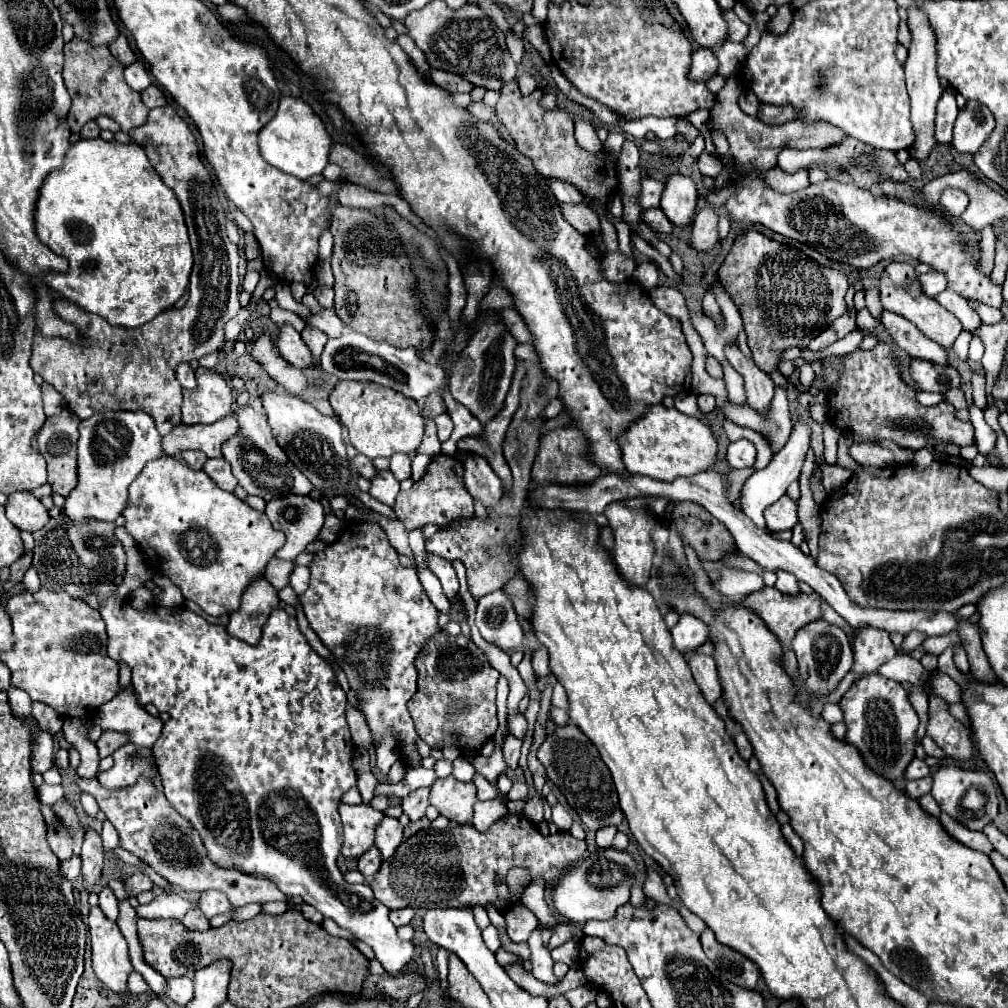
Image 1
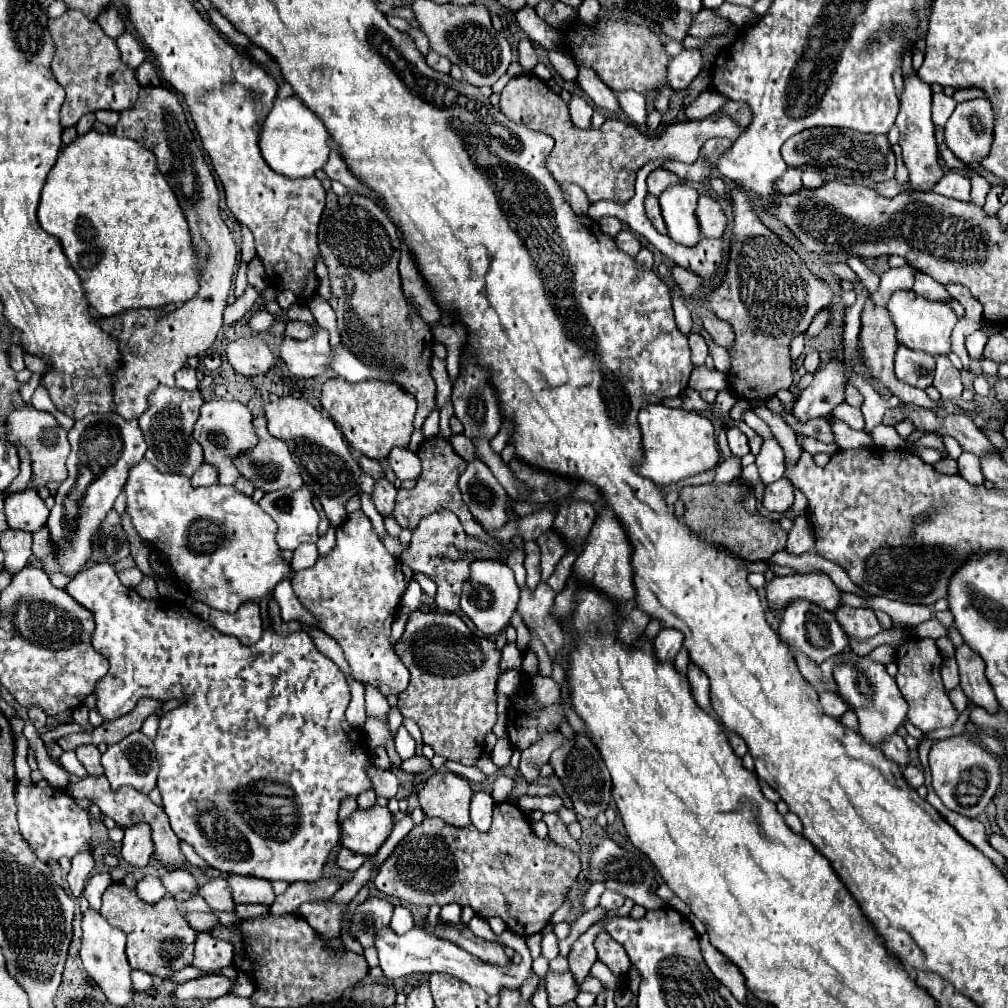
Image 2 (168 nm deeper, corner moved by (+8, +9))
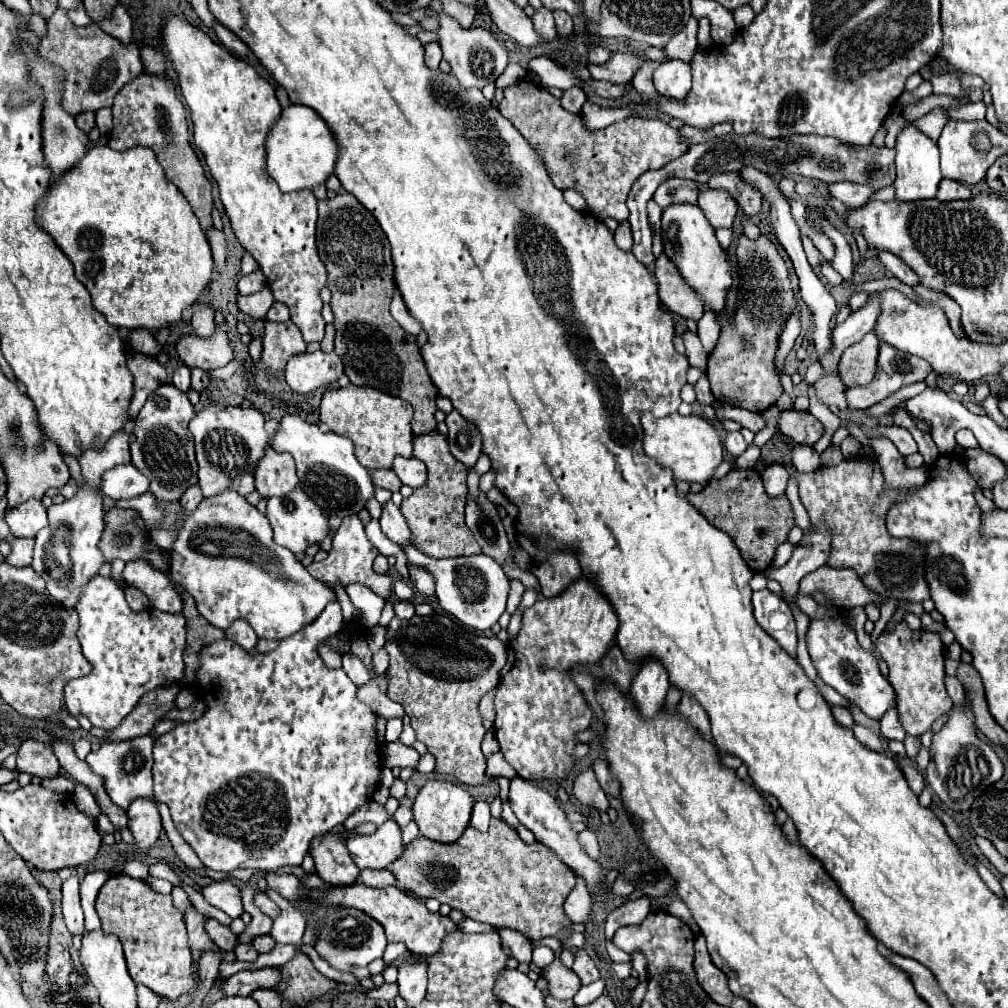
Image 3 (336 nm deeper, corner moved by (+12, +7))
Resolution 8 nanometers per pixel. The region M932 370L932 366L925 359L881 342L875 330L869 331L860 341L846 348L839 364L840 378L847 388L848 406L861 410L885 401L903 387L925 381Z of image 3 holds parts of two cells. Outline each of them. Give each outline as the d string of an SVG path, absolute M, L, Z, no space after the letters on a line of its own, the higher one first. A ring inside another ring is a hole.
M872 330L844 350L839 373L846 388L870 385L877 371L880 346L878 334Z
M881 342L880 352L877 360L877 371L874 379L869 386L856 386L847 388L846 398L848 406L856 409L867 410L869 407L885 401L887 398L894 396L898 390L903 387L925 381L929 373L932 372L932 366L925 359L909 355L896 347L891 347L888 343Z

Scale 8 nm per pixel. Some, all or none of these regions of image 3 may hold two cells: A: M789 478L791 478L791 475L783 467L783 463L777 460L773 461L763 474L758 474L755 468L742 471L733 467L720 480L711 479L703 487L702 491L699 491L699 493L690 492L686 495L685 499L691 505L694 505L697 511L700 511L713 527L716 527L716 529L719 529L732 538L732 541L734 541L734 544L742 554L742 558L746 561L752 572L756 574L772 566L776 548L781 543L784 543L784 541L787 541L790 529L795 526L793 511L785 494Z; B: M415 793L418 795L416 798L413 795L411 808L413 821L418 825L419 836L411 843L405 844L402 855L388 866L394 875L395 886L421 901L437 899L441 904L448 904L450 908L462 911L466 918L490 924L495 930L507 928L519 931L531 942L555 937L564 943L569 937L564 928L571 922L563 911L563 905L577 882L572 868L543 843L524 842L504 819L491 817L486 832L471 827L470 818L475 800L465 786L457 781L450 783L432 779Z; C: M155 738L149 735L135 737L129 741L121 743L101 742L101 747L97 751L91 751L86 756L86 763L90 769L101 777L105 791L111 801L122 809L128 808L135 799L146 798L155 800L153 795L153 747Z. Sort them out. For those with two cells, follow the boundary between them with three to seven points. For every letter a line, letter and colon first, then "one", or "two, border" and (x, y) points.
A: two, border (761, 474), (760, 478), (764, 490), (769, 496), (773, 498), (784, 495)
B: two, border (469, 823), (461, 834), (451, 842), (440, 842), (421, 834), (419, 835)
C: one

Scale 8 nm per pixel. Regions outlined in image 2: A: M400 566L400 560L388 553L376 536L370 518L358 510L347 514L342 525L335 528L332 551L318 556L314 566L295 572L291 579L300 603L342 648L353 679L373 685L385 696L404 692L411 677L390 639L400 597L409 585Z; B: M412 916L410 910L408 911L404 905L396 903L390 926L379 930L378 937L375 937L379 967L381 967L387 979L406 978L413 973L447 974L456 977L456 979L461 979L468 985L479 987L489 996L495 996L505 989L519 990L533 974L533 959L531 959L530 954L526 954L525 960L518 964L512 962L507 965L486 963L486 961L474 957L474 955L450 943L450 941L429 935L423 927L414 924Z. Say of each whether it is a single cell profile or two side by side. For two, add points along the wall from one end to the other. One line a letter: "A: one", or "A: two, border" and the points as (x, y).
A: one
B: two, border (414, 924), (409, 932), (400, 935), (389, 926)

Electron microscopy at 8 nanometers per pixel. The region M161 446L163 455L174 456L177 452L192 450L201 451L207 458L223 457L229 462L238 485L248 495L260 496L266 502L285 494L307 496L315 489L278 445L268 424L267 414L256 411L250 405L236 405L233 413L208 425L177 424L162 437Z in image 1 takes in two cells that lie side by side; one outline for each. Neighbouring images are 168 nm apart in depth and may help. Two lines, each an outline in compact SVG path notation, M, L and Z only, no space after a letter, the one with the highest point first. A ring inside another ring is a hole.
M234 406L233 413L240 432L225 441L221 447L222 457L229 462L232 475L250 496L260 496L266 502L274 498L295 494L307 496L315 489L306 476L298 470L288 455L278 445L268 424L267 414L256 411L252 406Z
M234 413L208 425L177 424L169 434L162 437L163 455L174 456L177 452L192 450L201 451L207 458L222 457L221 447L225 441L239 432Z

